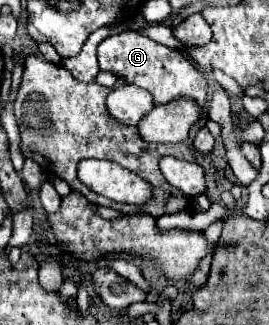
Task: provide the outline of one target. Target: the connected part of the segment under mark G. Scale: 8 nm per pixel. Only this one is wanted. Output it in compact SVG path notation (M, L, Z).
M126 31L104 39L98 45L98 65L100 71L110 71L118 77L128 79L128 83L134 83L150 91L154 95L156 105L168 103L178 97L194 97L200 105L204 105L206 101L208 93L206 77L192 65L192 61L186 59L182 51L156 43L138 31Z

